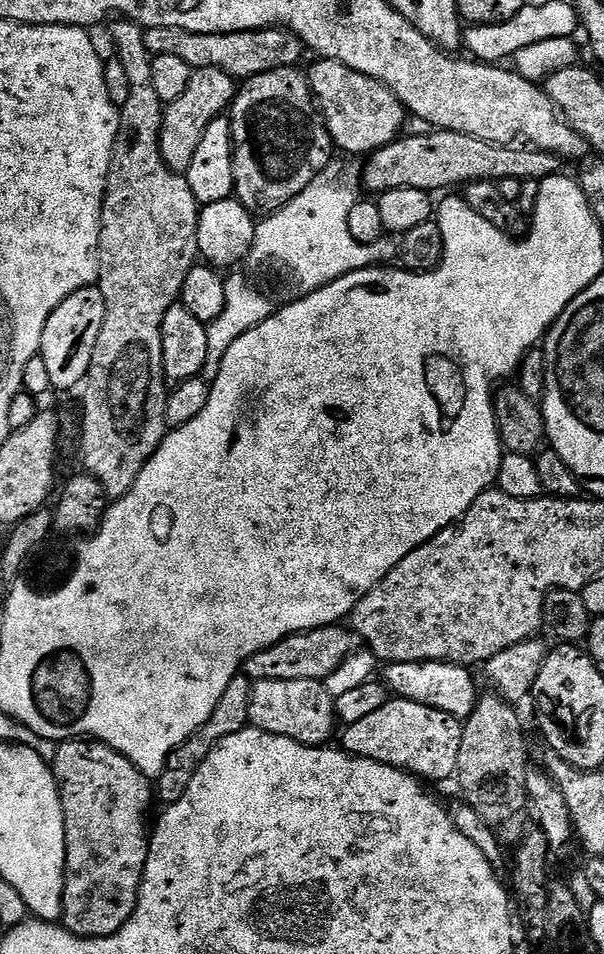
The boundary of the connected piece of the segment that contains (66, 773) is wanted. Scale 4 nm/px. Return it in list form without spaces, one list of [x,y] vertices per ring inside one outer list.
[[[91,738],[63,741],[57,747],[56,758],[50,764],[60,791],[64,829],[66,830],[66,862],[64,863],[64,893],[60,903],[63,927],[75,936],[113,936],[132,916],[144,867],[148,857],[150,824],[144,819],[148,807],[154,804],[154,784],[143,776],[122,754]]]

